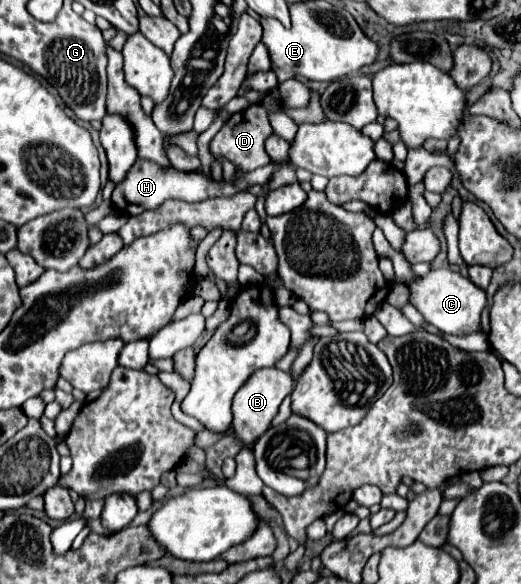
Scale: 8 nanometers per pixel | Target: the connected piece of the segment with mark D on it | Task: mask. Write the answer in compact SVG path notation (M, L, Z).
M252 104L246 110L242 110L238 114L232 114L226 120L222 130L210 142L210 152L212 152L214 158L230 160L234 164L234 168L240 170L240 172L252 172L252 170L271 162L265 150L265 140L270 134L272 134L272 126L268 122L266 108L262 104Z

